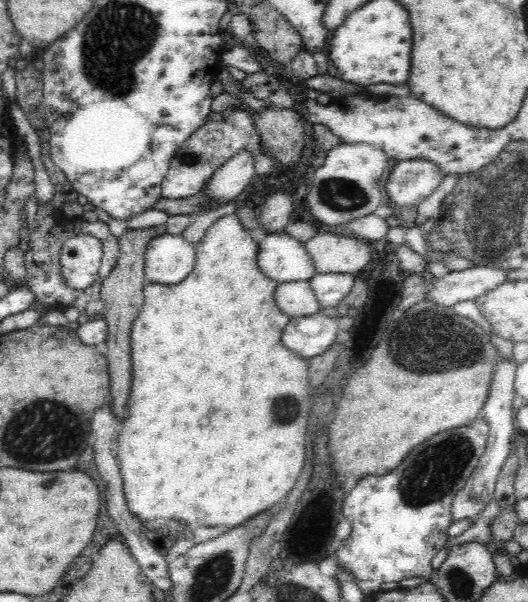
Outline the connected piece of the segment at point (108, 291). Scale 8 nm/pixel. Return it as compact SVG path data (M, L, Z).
M166 224L152 226L146 229L130 229L127 227L118 238L118 261L104 280L100 295L104 304L103 318L106 321L108 333L105 339L107 351L103 354L109 371L109 409L115 415L119 426L123 424L128 412L128 398L132 390L132 360L131 360L131 330L136 316L144 302L145 251L151 240L157 235L167 233Z

